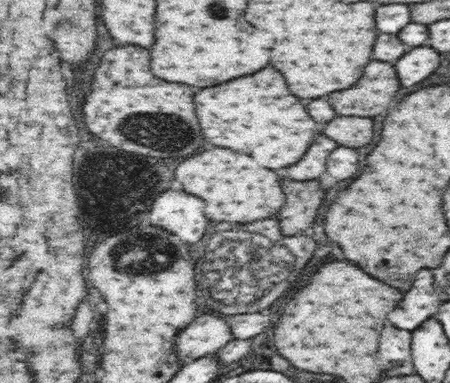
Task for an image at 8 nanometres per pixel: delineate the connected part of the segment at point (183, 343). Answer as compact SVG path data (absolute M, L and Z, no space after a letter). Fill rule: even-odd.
M204 310L203 313L208 313L208 315L199 315L198 313L198 316L200 317L196 317L196 319L194 319L194 321L184 329L184 331L180 331L178 337L176 337L176 355L178 355L182 361L186 361L186 363L194 361L200 357L212 356L218 353L220 349L223 349L227 343L233 339L232 330L230 330L228 322L224 321L224 315L222 315L222 313L213 314L210 310L208 310L208 312L205 312Z

